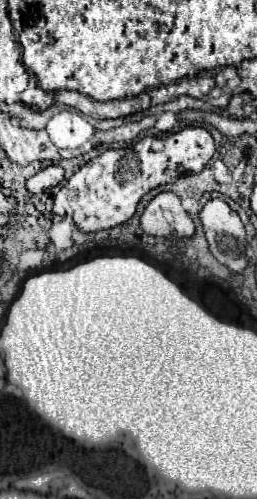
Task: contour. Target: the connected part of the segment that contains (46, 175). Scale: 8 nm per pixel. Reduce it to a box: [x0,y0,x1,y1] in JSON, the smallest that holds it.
[27,165,63,195]

